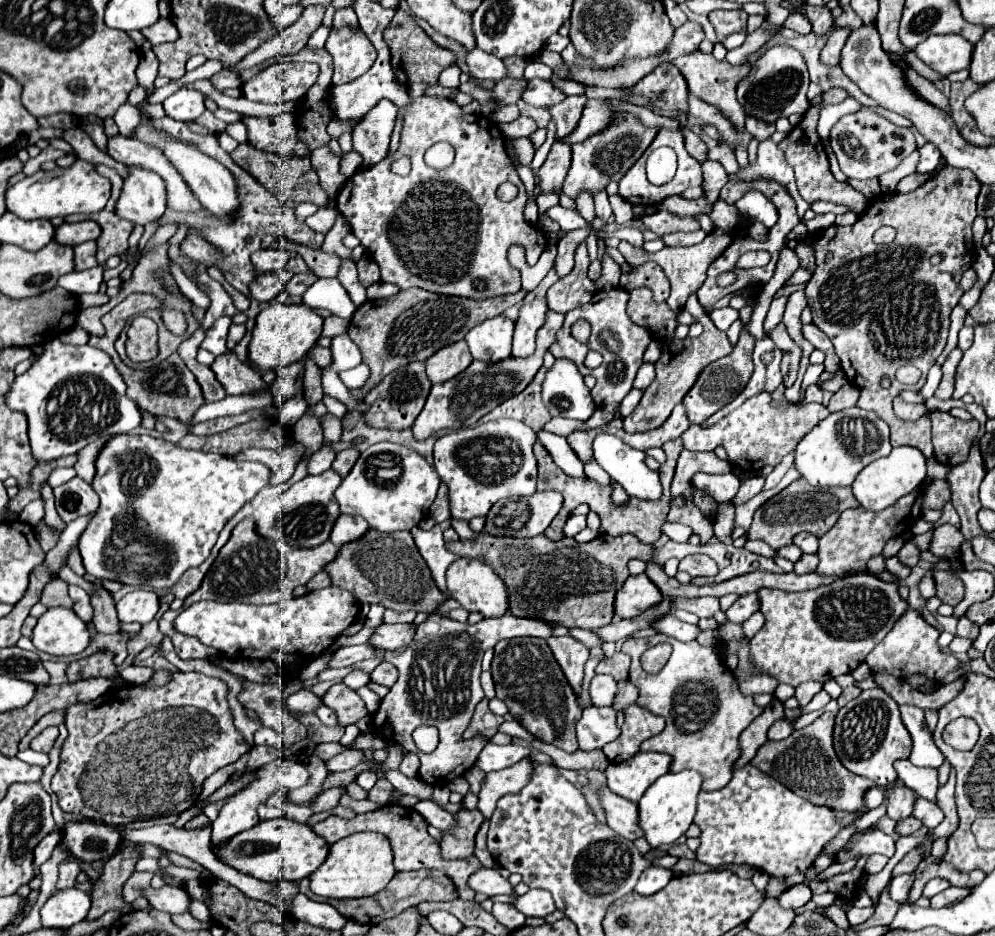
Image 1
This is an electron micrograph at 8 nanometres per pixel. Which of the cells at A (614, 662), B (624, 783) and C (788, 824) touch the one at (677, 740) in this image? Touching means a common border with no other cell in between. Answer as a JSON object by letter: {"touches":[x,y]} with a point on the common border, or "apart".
{"A":{"touches":[630,662]},"B":{"touches":[660,751]},"C":{"touches":[721,787]}}

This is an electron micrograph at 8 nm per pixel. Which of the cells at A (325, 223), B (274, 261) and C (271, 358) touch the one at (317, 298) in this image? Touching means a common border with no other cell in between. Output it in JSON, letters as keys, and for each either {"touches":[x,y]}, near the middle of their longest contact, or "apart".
{"A":"apart","B":"apart","C":{"touches":[307,305]}}

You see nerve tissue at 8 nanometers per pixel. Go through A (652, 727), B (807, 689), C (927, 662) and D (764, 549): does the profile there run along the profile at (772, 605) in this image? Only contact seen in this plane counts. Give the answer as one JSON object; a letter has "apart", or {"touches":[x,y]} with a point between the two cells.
{"A":"apart","B":{"touches":[810,680]},"C":{"touches":[886,634]},"D":"apart"}

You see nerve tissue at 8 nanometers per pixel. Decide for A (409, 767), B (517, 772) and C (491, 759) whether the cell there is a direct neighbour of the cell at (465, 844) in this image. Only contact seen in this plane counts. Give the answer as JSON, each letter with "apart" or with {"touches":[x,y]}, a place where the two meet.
{"A":"apart","B":{"touches":[480,813]},"C":"apart"}

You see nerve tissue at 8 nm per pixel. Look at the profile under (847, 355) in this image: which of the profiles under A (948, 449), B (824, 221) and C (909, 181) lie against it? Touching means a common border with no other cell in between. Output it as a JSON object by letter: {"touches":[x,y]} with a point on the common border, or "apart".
{"A":{"touches":[931,436]},"B":{"touches":[825,229]},"C":{"touches":[914,189]}}

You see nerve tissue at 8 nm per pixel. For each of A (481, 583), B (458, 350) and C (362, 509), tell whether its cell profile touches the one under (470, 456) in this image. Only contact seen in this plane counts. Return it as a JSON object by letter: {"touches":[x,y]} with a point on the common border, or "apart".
{"A":"apart","B":"apart","C":{"touches":[437,472]}}

